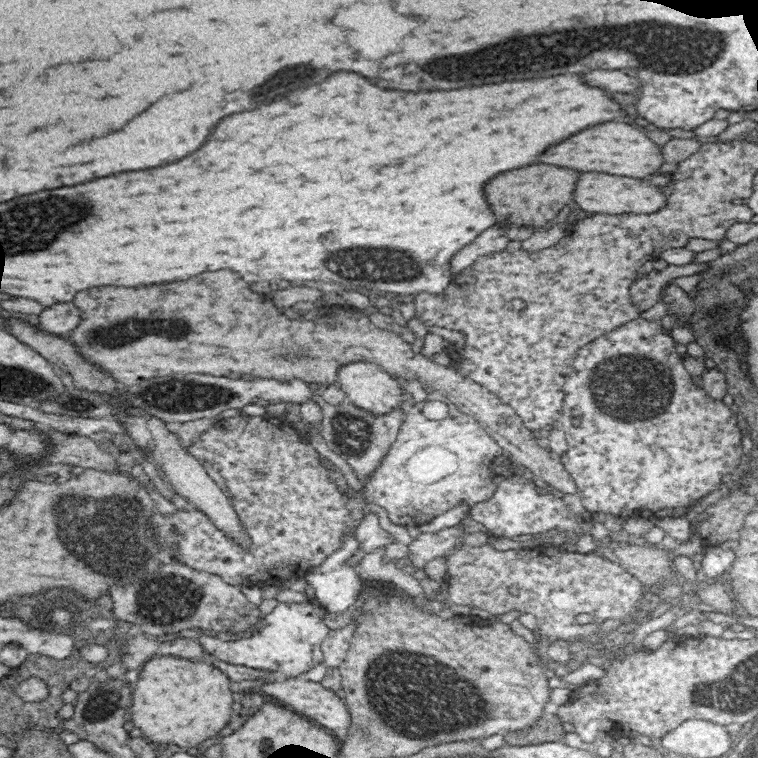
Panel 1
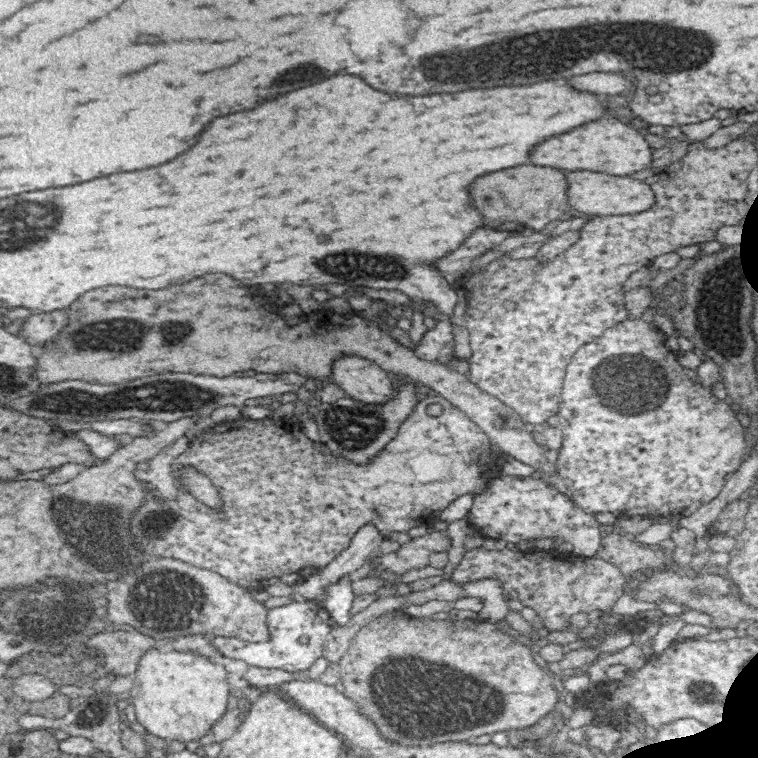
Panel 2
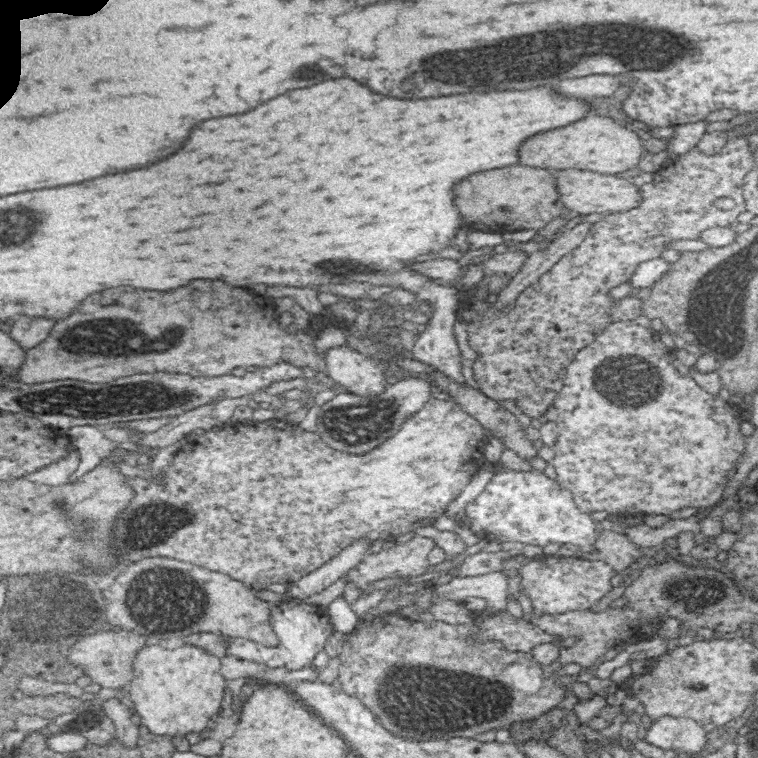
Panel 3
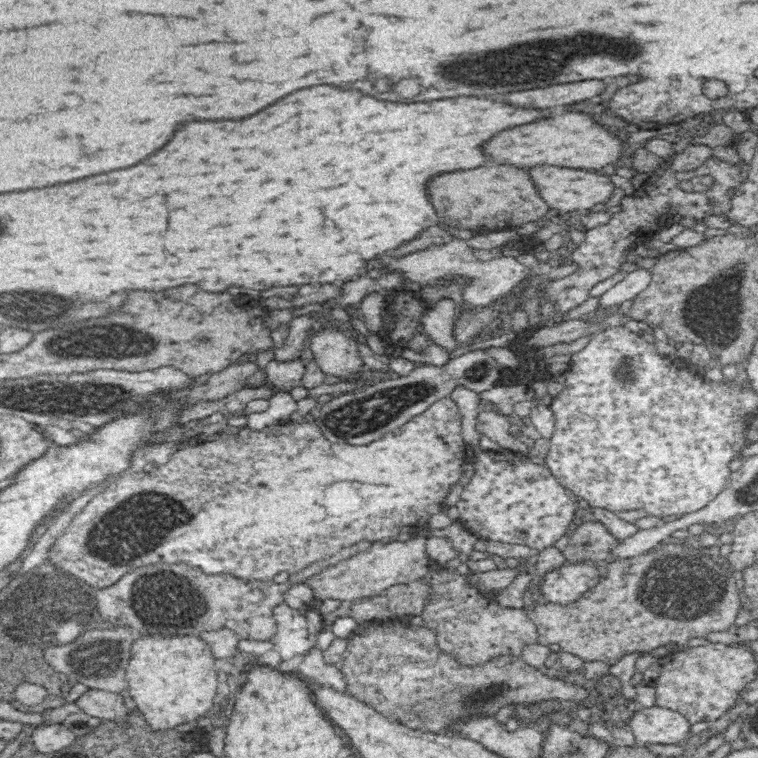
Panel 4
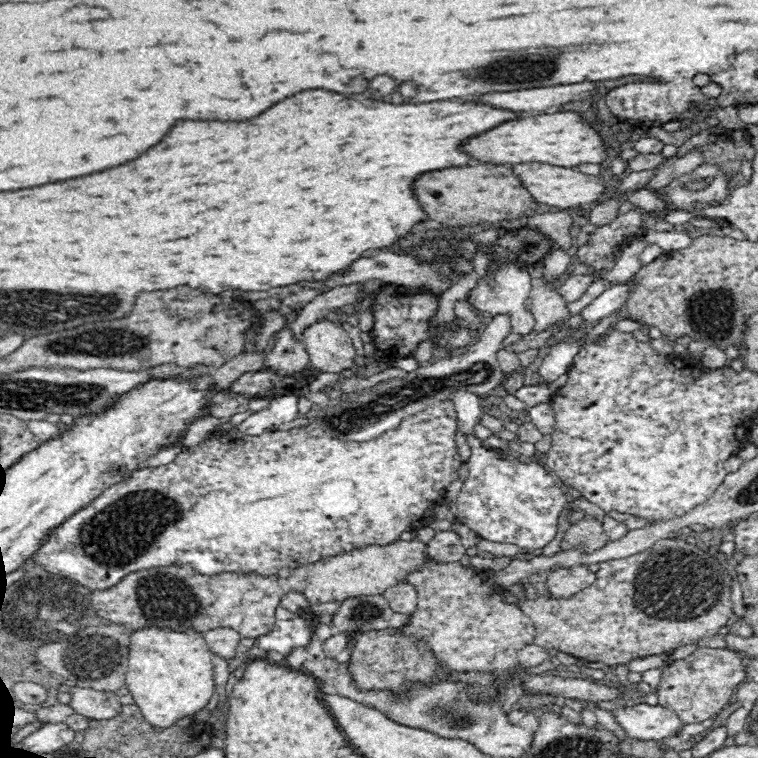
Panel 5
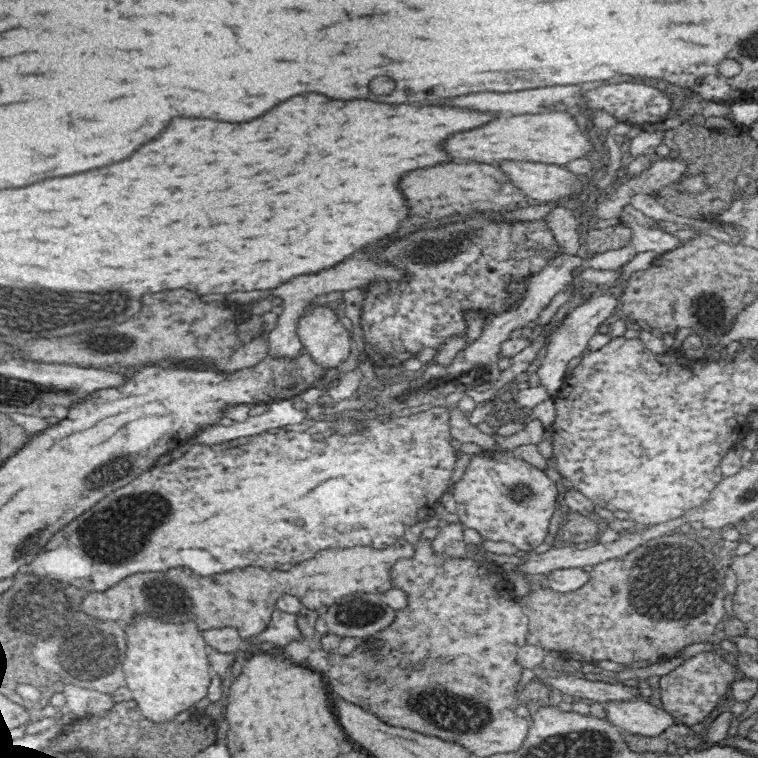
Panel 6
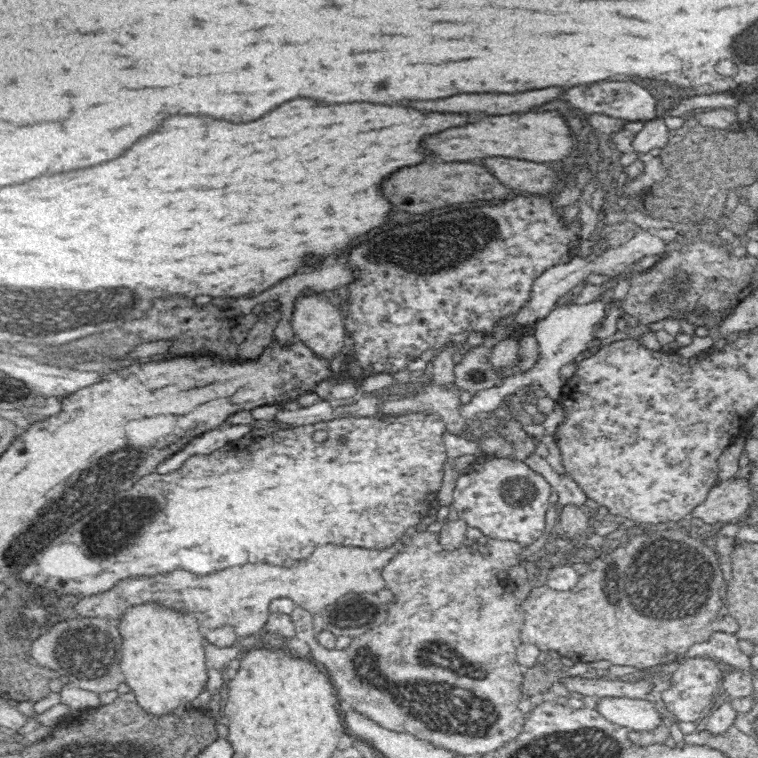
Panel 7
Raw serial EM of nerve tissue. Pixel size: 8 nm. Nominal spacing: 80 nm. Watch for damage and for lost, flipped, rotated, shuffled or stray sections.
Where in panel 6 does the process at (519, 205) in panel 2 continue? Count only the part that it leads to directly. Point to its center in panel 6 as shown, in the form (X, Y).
(438, 191)

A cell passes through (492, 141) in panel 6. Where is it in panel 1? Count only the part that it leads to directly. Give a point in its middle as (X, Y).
(620, 149)

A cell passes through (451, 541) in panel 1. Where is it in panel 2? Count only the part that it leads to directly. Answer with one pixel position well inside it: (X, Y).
(415, 555)

